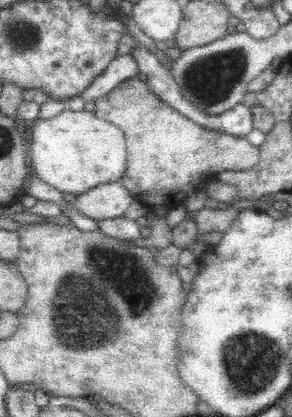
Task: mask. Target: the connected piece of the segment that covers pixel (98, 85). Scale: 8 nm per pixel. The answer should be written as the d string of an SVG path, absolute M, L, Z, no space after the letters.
M130 53L118 55L112 59L100 76L92 80L92 84L86 90L79 92L79 96L85 101L95 101L114 90L118 84L138 76L139 73L138 63Z

